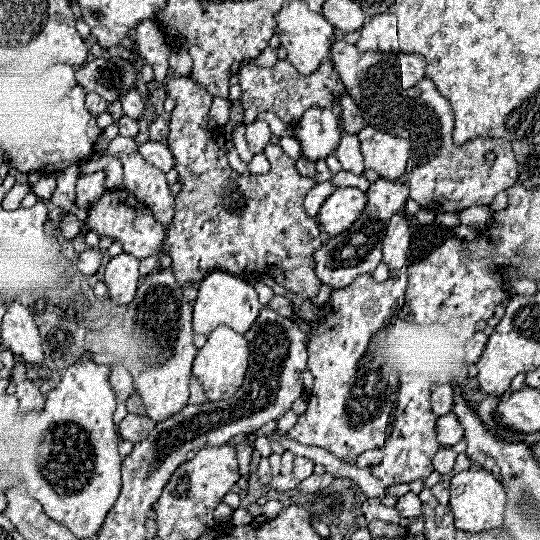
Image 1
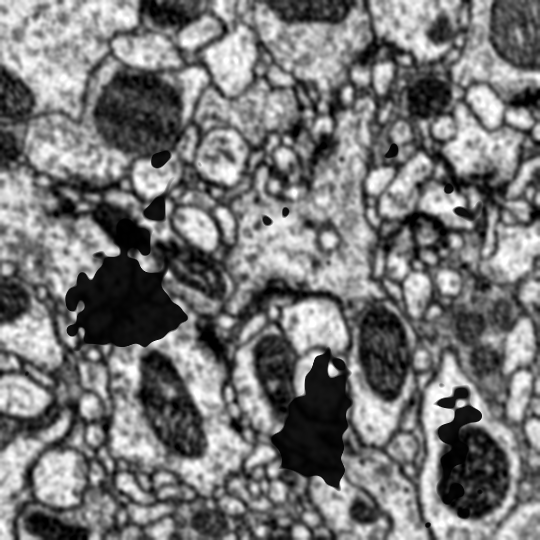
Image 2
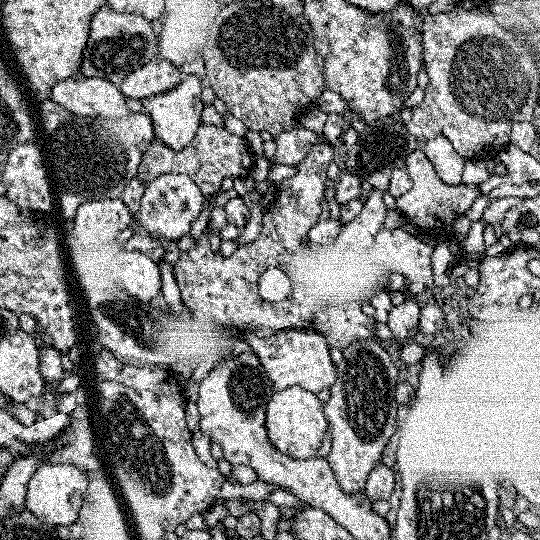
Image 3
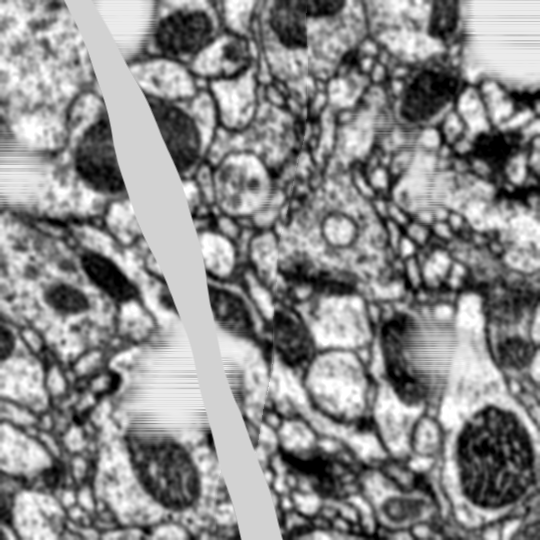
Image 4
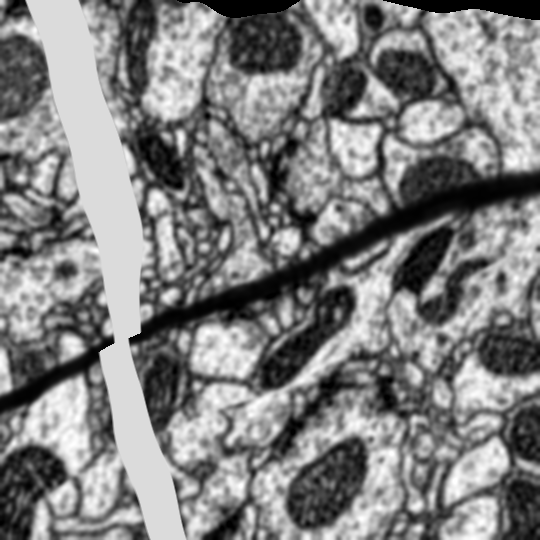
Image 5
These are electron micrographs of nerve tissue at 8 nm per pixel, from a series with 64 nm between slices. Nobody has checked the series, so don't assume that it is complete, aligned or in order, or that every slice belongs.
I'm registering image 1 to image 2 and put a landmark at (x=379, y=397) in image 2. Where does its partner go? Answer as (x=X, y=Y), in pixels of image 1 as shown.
(x=161, y=377)

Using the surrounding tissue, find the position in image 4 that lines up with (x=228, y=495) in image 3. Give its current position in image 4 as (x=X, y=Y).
(x=285, y=454)

